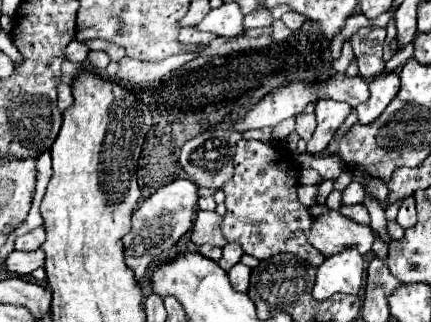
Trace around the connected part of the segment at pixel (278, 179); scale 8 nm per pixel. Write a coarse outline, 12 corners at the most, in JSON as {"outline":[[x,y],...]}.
{"outline":[[242,139],[222,187],[226,239],[258,261],[294,253],[314,217],[290,151]]}

